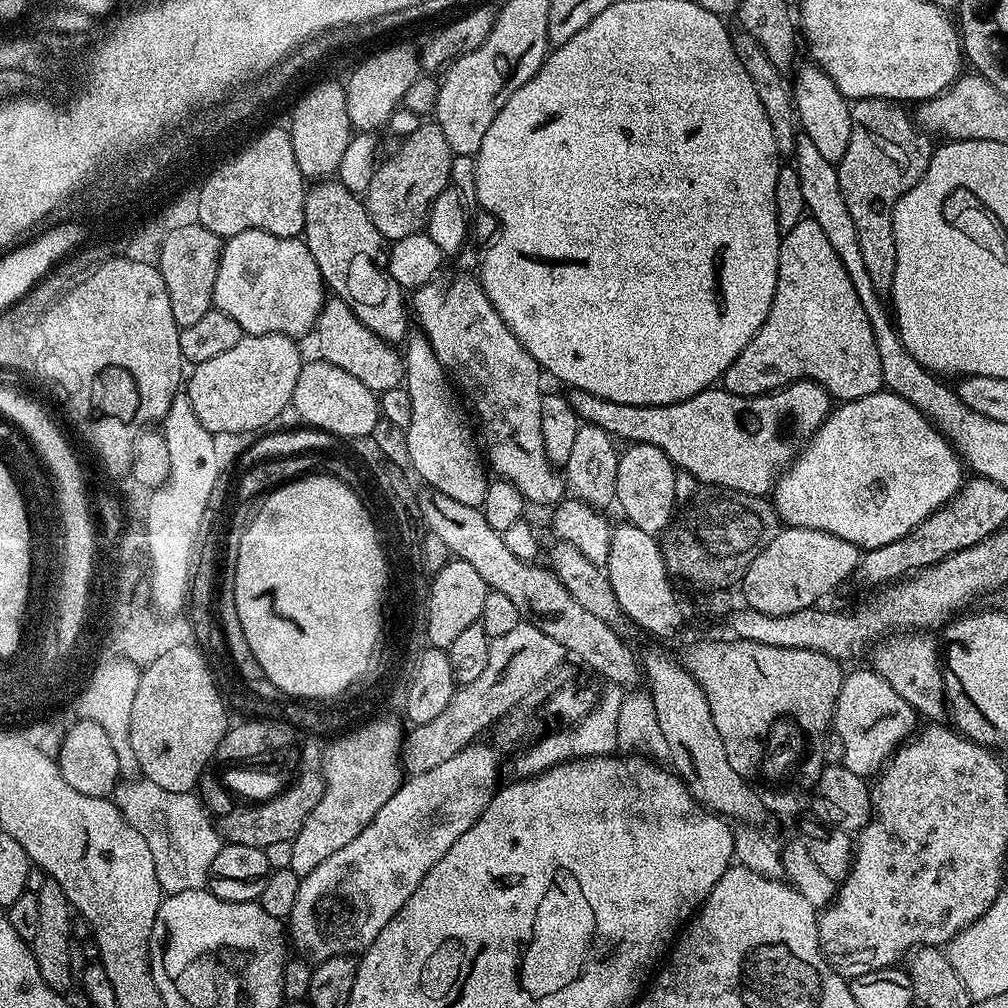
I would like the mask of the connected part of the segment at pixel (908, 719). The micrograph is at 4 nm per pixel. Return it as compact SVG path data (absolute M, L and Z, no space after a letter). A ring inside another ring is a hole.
M874 670L848 672L838 690L831 727L841 739L843 767L850 774L872 778L892 758L893 752L917 731L918 714L904 698L895 693L888 682Z

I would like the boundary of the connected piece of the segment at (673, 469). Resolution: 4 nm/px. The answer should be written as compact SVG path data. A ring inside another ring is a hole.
M629 443L625 448L628 449L620 452L618 462L616 504L624 511L623 519L638 526L638 530L646 530L653 534L663 533L673 523L672 511L678 508L675 498L675 478L678 469L670 458L666 458L662 450L658 450L658 446Z

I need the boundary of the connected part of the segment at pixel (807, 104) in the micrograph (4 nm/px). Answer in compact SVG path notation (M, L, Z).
M814 62L801 63L795 69L794 95L798 128L814 142L814 146L831 164L839 165L846 146L850 144L852 129L852 104L838 90L838 86Z

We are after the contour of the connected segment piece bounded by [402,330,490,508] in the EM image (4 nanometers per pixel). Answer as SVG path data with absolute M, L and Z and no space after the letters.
M419 330L409 331L402 345L402 357L402 384L410 394L411 417L406 431L411 471L417 472L429 484L429 489L436 489L446 494L447 498L465 503L466 506L480 508L486 498L490 476L478 451L477 441L476 444L472 441L474 428L468 425L468 420L460 409L461 397L453 381L444 371L442 362L438 362L430 342Z

